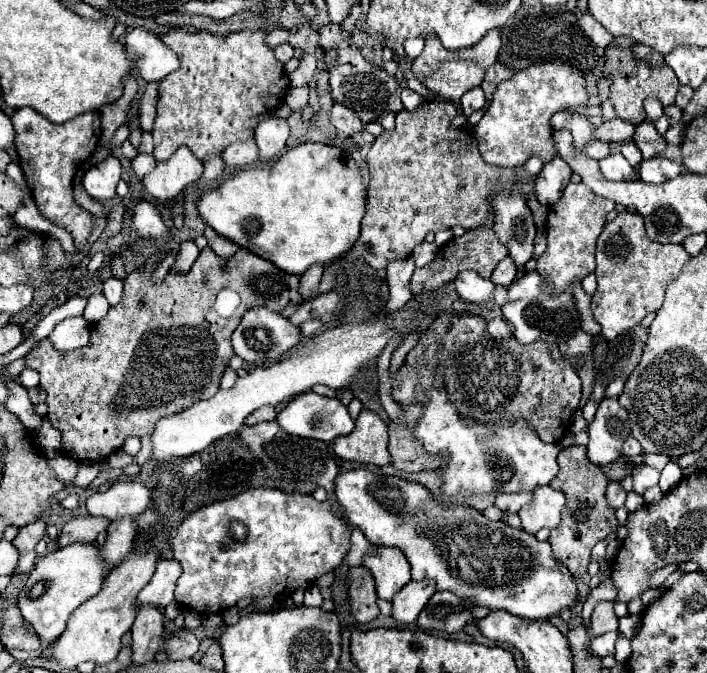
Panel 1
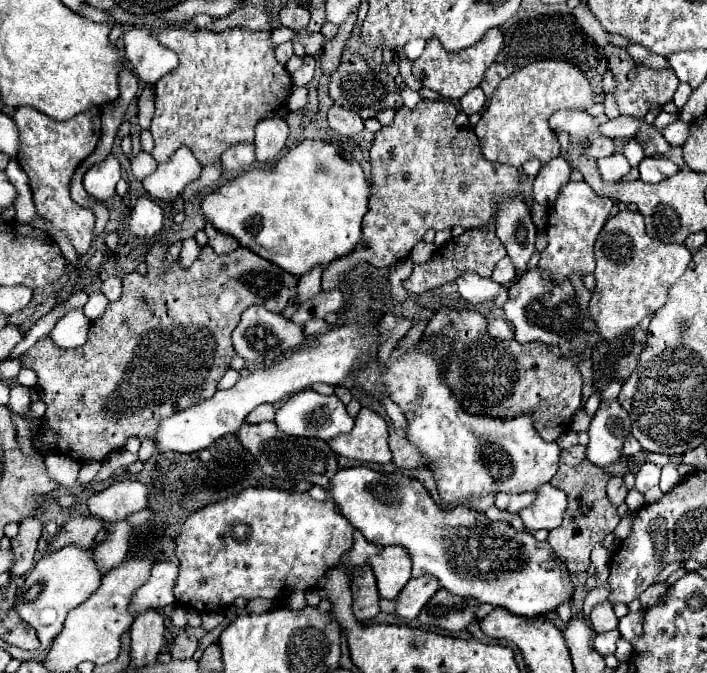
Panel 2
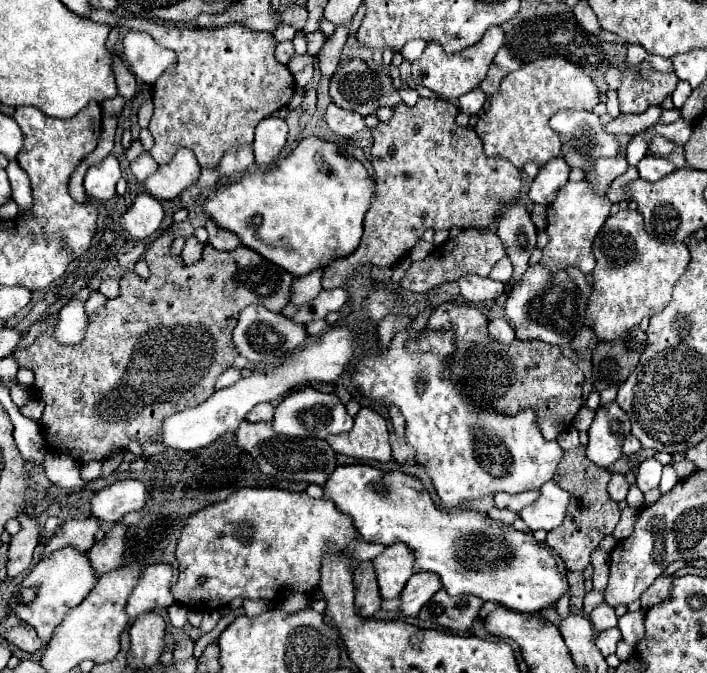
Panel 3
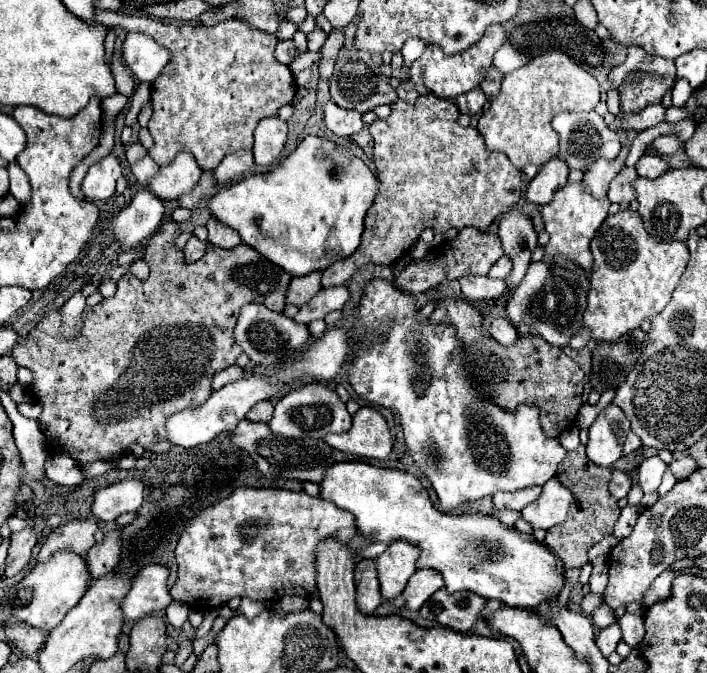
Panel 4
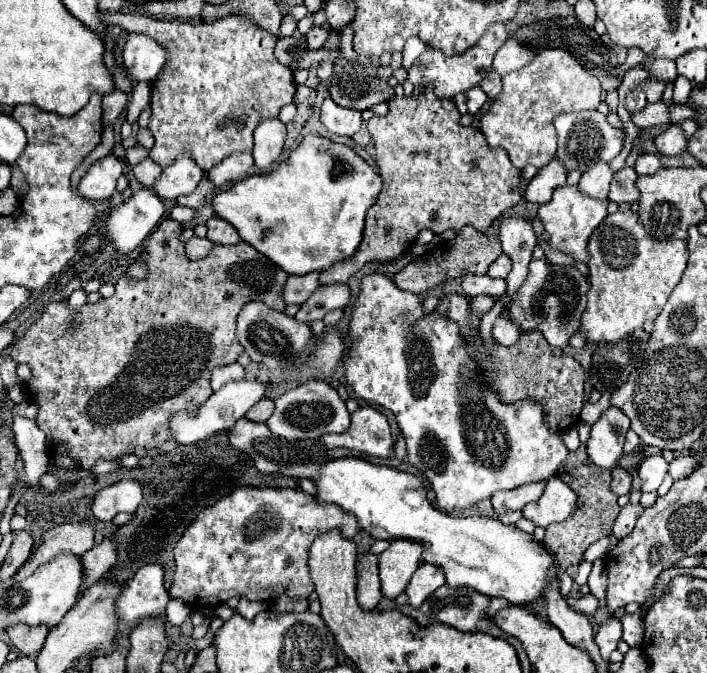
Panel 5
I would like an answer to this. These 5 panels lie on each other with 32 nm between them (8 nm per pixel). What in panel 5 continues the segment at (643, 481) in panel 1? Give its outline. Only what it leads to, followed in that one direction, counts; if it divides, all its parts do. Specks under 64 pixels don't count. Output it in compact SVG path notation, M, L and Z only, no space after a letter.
M656 454L646 458L640 464L640 478L642 478L642 492L656 492L658 486L662 484L664 476L668 472L668 462L664 460L664 456Z

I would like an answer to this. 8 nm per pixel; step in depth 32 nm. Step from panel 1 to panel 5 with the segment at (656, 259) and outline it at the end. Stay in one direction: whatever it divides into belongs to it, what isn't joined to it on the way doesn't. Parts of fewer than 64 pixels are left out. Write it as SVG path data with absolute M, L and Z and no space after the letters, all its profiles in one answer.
M632 210L628 212L614 212L608 214L596 232L588 238L588 278L590 278L590 292L588 292L588 306L582 314L580 330L586 334L586 342L592 344L618 344L624 336L632 334L636 328L642 328L646 322L652 322L664 308L668 294L678 284L686 260L688 250L684 240L672 240L672 242L658 242L652 236L644 232L644 228L638 222L638 214Z

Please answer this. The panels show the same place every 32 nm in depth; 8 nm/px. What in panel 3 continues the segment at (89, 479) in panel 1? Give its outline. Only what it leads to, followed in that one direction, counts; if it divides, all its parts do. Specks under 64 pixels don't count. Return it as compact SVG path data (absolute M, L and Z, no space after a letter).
M100 461L88 462L88 464L82 464L80 469L81 478L85 482L92 481L100 476L102 473L103 464Z

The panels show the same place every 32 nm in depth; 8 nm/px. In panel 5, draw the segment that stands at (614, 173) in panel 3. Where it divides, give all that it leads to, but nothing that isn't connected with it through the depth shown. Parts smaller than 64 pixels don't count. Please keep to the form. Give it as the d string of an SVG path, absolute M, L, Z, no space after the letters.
M596 162L592 168L588 168L582 174L578 188L580 188L582 194L588 194L596 200L604 200L604 198L608 198L608 188L610 188L612 176L614 176L614 172L610 170L608 164Z

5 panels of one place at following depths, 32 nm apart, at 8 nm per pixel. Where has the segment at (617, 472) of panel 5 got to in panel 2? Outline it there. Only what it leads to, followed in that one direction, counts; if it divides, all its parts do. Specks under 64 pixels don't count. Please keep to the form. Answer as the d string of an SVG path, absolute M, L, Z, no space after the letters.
M612 476L610 482L608 482L608 498L610 498L610 502L620 506L624 502L626 494L628 494L628 488L624 484L624 478L622 476Z

